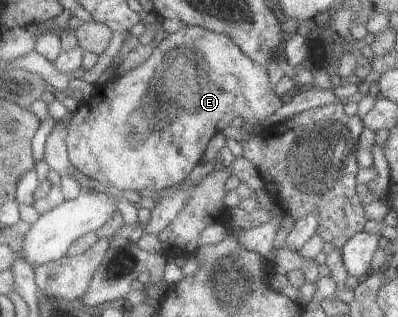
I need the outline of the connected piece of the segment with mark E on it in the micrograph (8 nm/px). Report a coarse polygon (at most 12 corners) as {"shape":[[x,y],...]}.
{"shape":[[187,24],[95,85],[70,161],[161,193],[282,107],[232,37]]}

